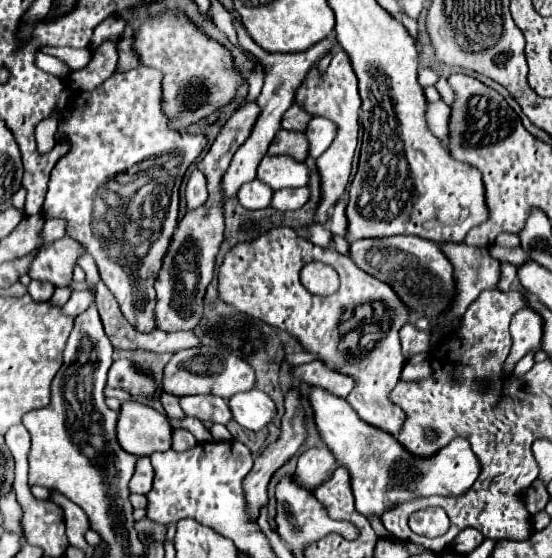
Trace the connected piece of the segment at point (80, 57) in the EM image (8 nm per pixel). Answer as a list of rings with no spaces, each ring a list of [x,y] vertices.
[[[48,47],[48,49],[40,49],[42,53],[48,53],[52,57],[58,57],[62,63],[66,63],[72,71],[76,69],[82,69],[88,65],[92,53],[90,49],[54,49],[54,47]]]

